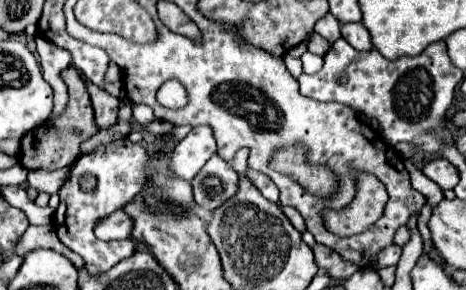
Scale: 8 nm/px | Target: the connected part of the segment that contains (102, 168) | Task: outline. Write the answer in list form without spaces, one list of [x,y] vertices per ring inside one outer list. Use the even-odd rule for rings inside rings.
[[[124,138],[120,142],[112,142],[108,146],[94,150],[92,154],[80,158],[76,162],[76,166],[70,170],[68,180],[60,188],[60,192],[58,192],[60,194],[60,206],[54,214],[56,234],[64,246],[68,246],[72,252],[76,252],[84,258],[84,268],[90,274],[106,272],[110,266],[114,266],[120,260],[124,260],[126,256],[134,254],[132,240],[116,240],[116,242],[98,240],[94,236],[94,224],[96,224],[96,220],[122,208],[126,202],[130,202],[142,190],[142,184],[146,182],[144,164],[148,158],[150,158],[150,154],[146,152],[146,148],[130,142],[128,138]],[[84,174],[96,178],[96,186],[92,192],[82,190],[80,178]]]

